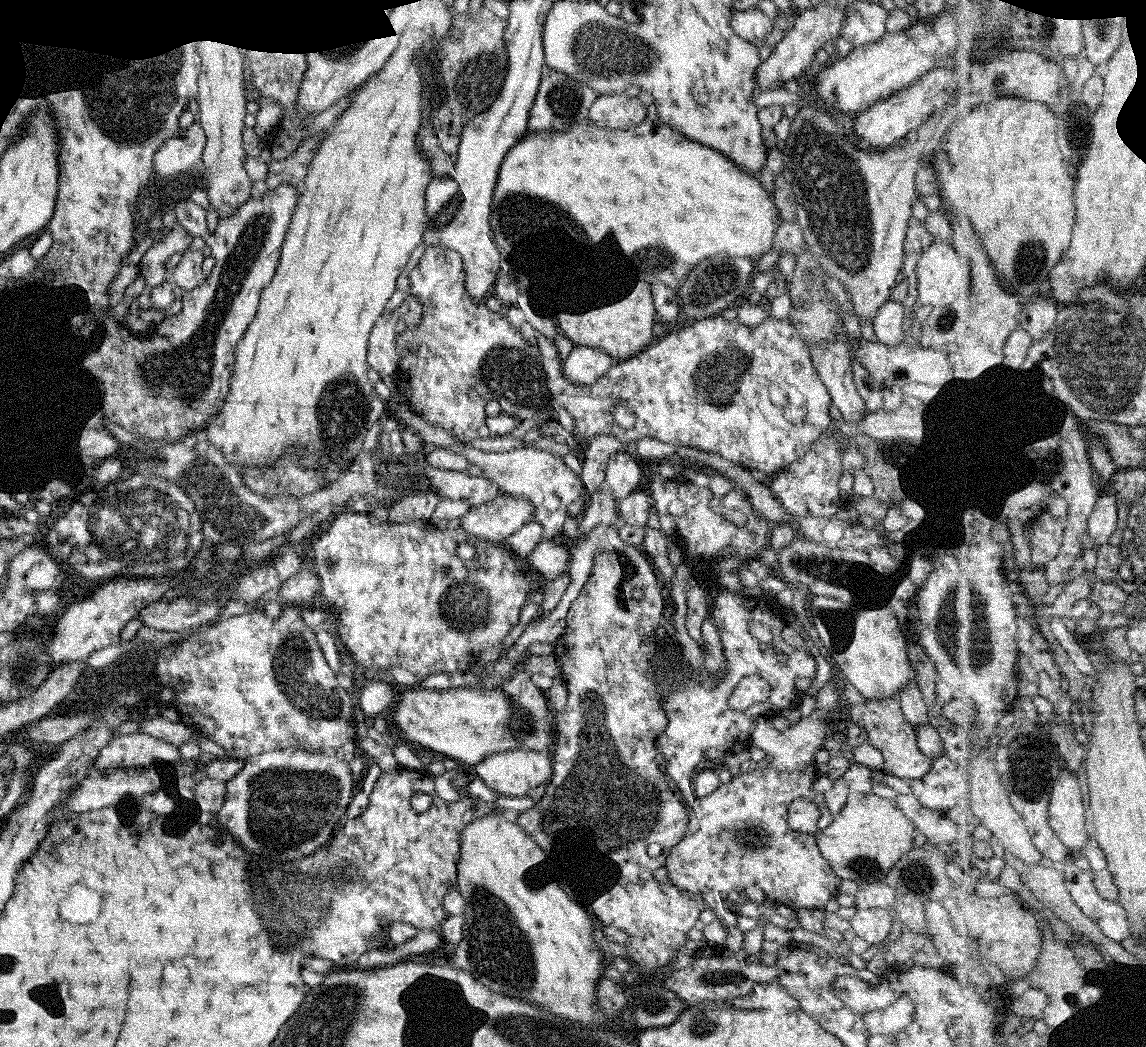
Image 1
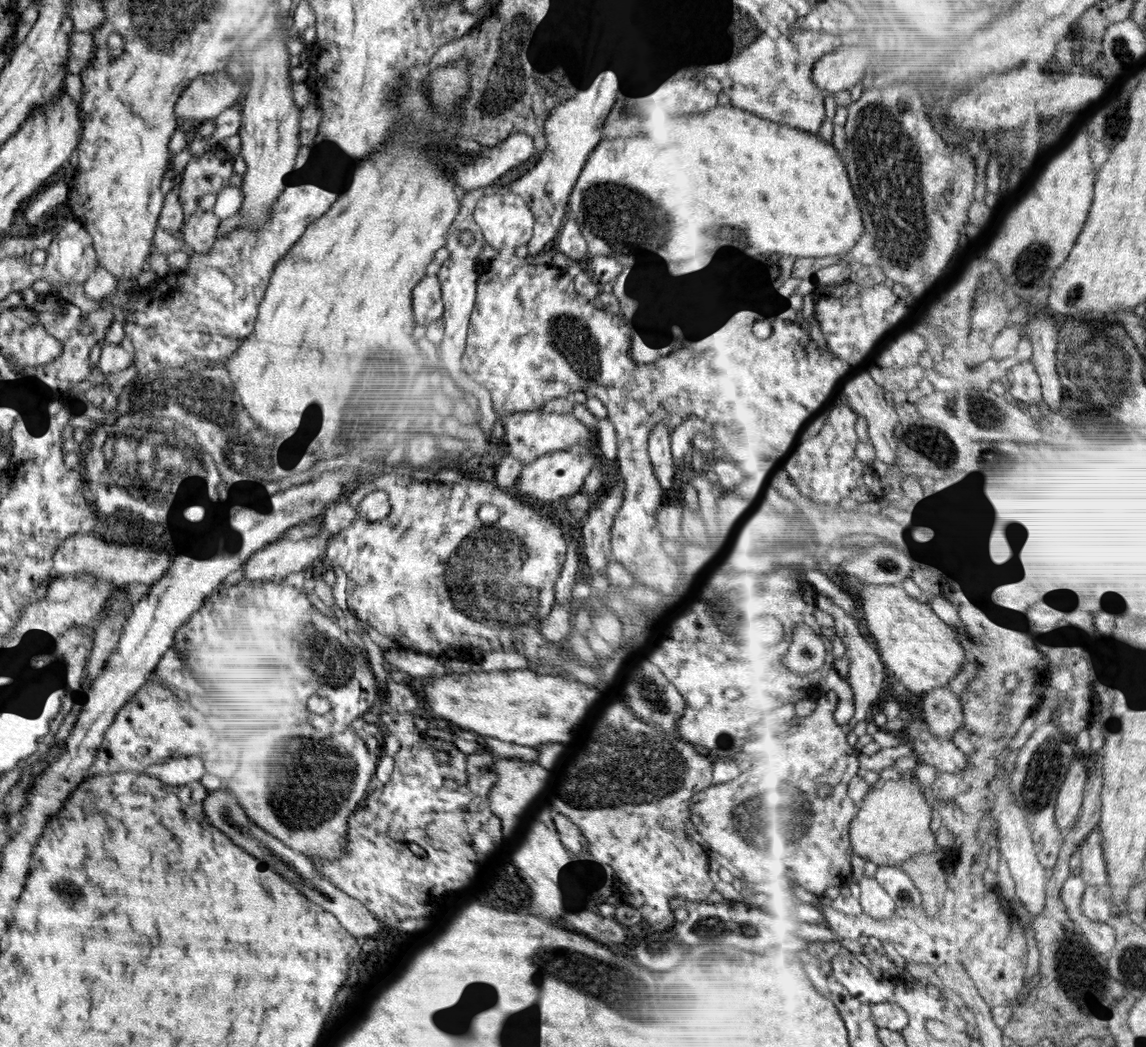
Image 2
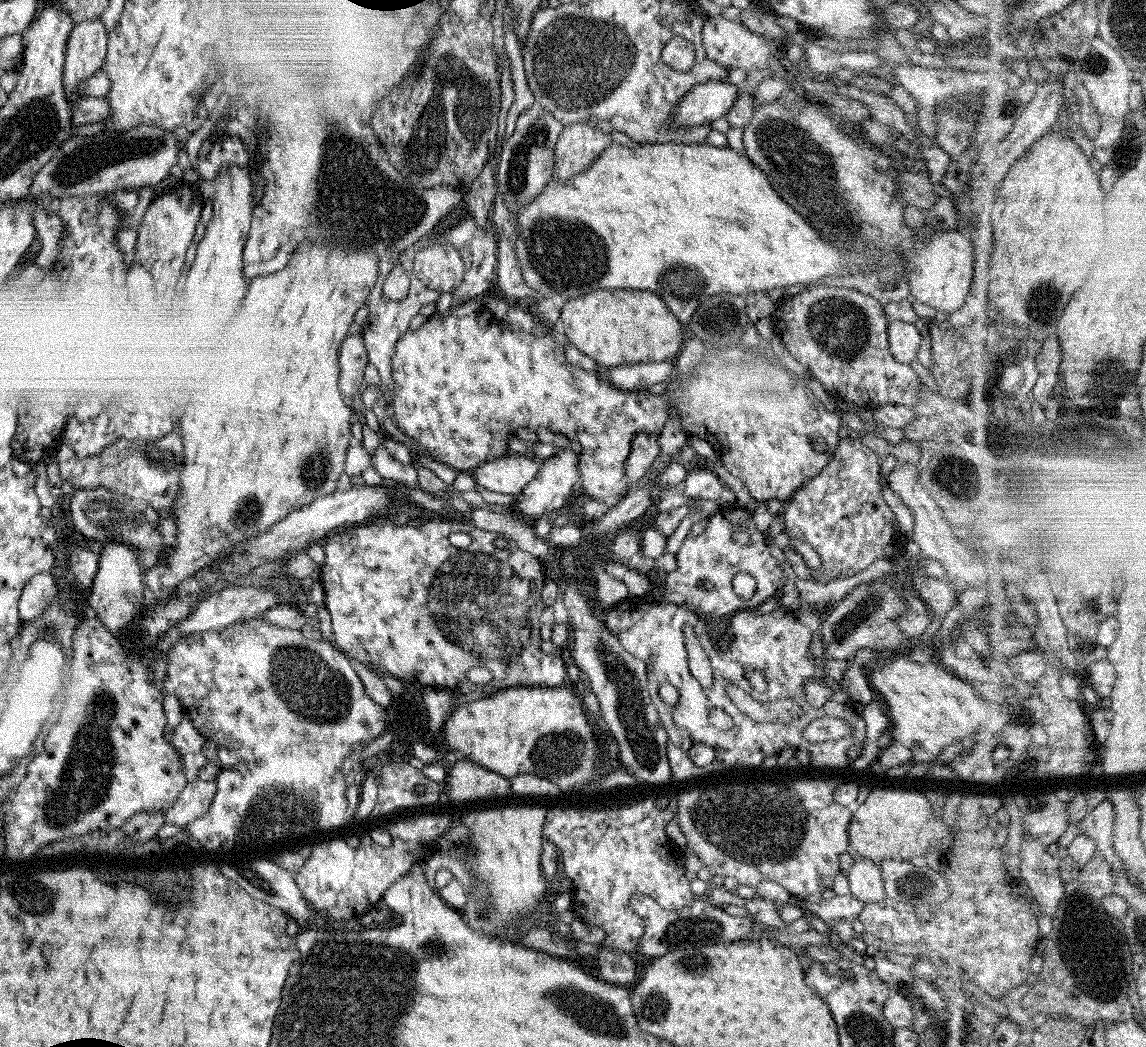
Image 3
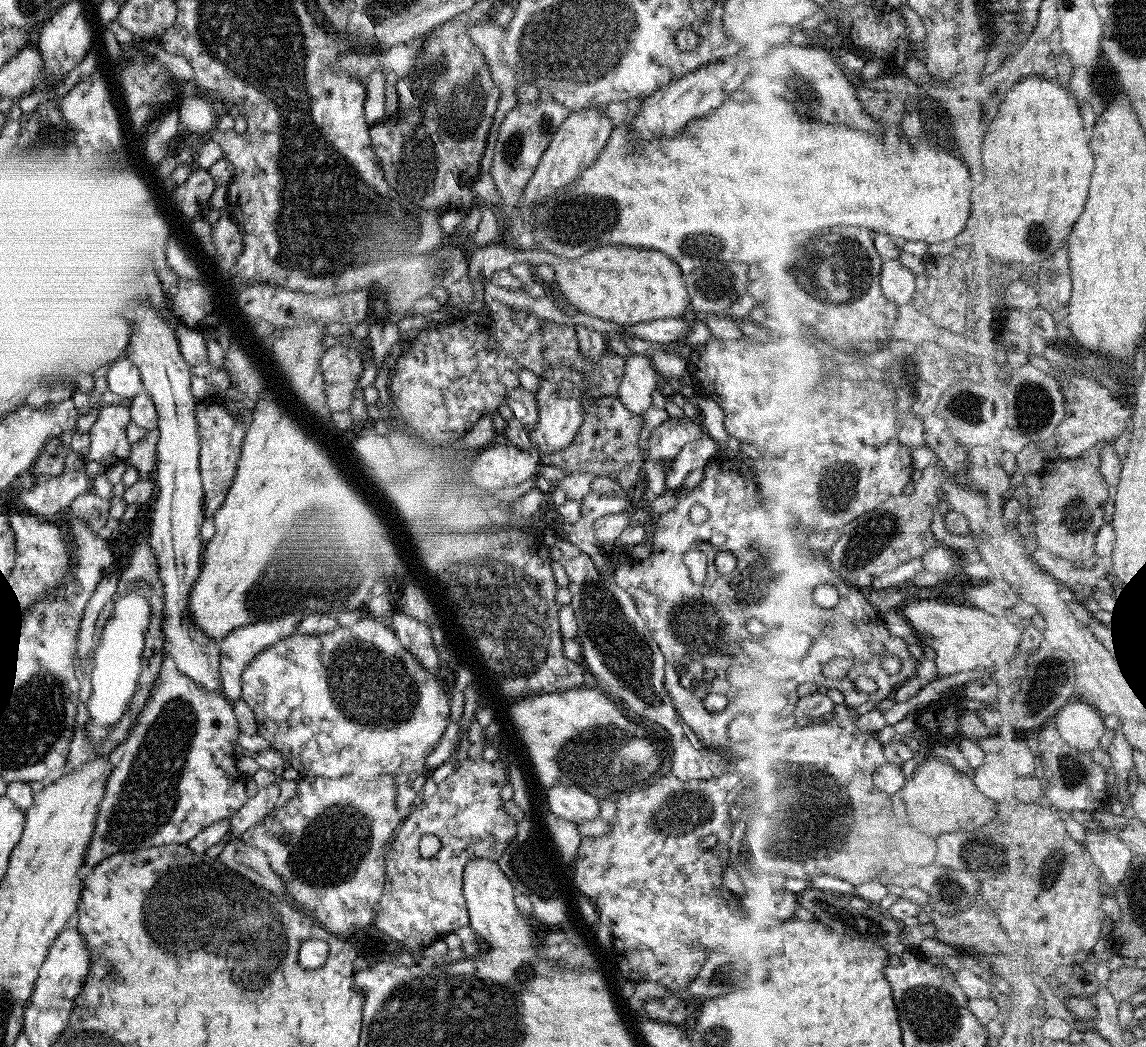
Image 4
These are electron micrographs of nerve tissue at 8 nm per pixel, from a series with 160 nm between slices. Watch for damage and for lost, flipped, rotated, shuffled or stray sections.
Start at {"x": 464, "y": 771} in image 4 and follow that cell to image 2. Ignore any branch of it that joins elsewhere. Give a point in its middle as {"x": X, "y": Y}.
{"x": 458, "y": 830}

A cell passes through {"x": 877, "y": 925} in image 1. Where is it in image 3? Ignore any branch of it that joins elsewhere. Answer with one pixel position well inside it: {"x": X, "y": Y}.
{"x": 865, "y": 877}

